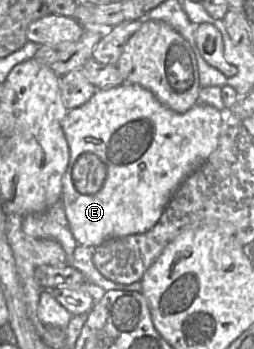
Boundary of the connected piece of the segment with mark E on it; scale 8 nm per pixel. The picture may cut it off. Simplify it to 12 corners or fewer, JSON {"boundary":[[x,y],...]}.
{"boundary":[[137,84],[68,111],[61,204],[94,249],[145,233],[225,111]]}

